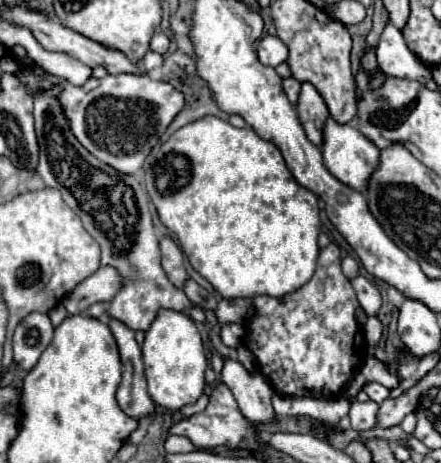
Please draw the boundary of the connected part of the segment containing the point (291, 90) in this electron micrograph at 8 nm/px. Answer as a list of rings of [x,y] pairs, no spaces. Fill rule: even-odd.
[[[293,77],[283,79],[283,91],[285,91],[287,99],[291,101],[291,105],[297,105],[297,97],[301,93],[301,83],[297,79],[293,79]]]

